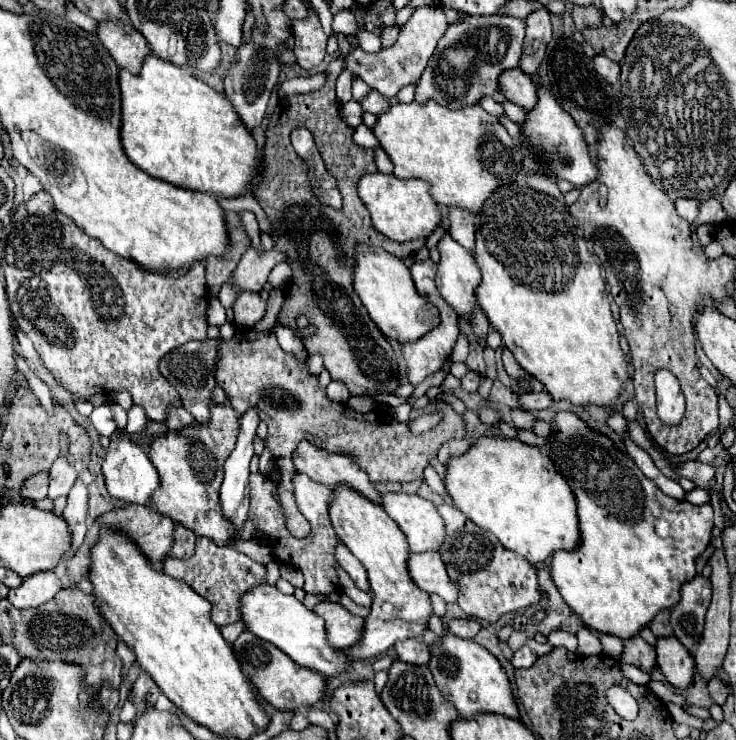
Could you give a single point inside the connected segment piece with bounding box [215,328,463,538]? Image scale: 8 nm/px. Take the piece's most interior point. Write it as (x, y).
(255, 373)

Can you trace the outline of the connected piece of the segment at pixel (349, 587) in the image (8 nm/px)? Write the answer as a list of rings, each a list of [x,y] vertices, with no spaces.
[[[337,566],[337,574],[339,574],[339,580],[341,580],[341,590],[357,604],[357,606],[365,606],[365,608],[369,608],[371,606],[371,594],[369,592],[363,592],[363,590],[359,590],[355,584],[353,584],[353,580],[349,578],[349,574],[341,568],[341,566]]]

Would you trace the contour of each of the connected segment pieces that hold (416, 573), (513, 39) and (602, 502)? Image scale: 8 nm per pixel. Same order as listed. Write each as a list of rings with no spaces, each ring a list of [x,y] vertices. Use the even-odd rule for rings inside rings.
[[[411,552],[407,560],[407,572],[415,586],[423,592],[437,594],[445,602],[455,602],[457,588],[447,576],[445,564],[437,552]]]
[[[471,16],[463,24],[449,24],[427,66],[427,70],[433,70],[433,100],[449,108],[463,108],[477,104],[483,96],[491,96],[497,90],[497,76],[507,68],[519,66],[523,38],[523,18]]]
[[[573,412],[555,414],[553,432],[547,438],[545,450],[575,494],[581,534],[577,548],[569,552],[557,550],[551,556],[551,580],[585,626],[613,634],[621,640],[635,636],[655,618],[657,612],[675,606],[679,602],[681,584],[695,578],[695,558],[705,552],[713,530],[713,508],[709,504],[691,506],[685,500],[665,496],[641,474],[635,462],[613,444],[611,438],[589,428]]]

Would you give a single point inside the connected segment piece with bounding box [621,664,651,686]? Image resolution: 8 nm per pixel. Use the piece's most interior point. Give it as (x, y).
(636, 675)

